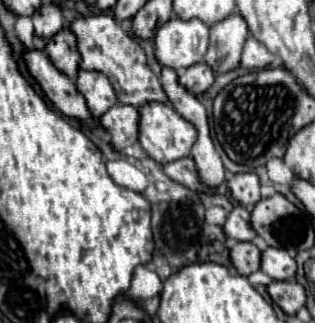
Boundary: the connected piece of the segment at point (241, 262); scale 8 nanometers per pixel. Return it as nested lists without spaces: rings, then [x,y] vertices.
[[[237,242],[231,248],[229,260],[237,274],[249,276],[255,270],[259,270],[259,266],[261,266],[261,250],[257,246],[253,246],[251,242]]]

